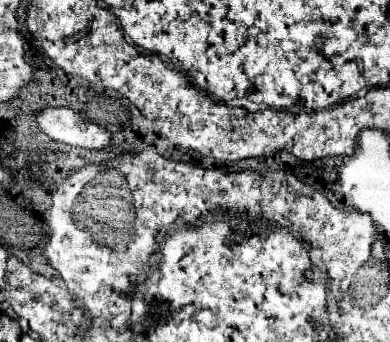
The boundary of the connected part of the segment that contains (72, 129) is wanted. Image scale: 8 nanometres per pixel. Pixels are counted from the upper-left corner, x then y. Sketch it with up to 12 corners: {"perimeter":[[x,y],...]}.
{"perimeter":[[44,108],[34,124],[52,140],[92,150],[110,144],[102,126],[70,108]]}

